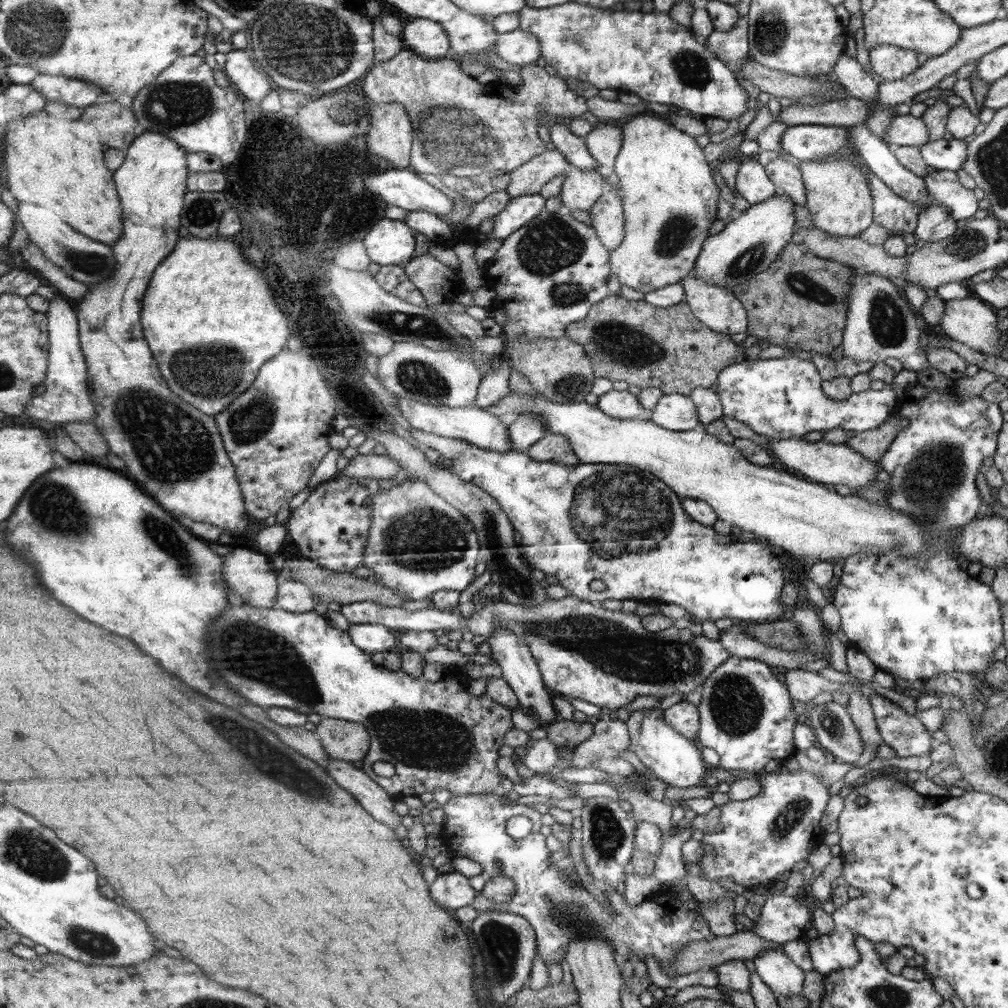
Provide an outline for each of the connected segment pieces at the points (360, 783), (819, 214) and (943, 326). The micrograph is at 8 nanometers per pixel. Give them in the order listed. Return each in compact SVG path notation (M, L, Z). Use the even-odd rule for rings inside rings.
M330 759L324 766L341 787L351 791L360 803L380 822L396 829L402 817L394 810L395 797L388 794L361 769L340 759Z
M830 158L820 162L801 162L799 169L806 189L806 208L812 214L814 227L832 236L858 237L872 224L875 198L868 170L852 158Z
M970 294L970 297L964 299L947 301L947 310L945 310L944 316L940 317L940 324L936 324L934 331L978 352L1001 356L1001 350L1004 348L999 344L998 320L997 310Z

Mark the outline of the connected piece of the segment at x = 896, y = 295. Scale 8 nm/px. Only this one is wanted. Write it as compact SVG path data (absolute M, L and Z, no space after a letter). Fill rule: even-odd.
M855 270L852 280L850 301L847 310L847 322L844 329L844 354L854 358L856 362L884 362L886 358L896 358L906 370L918 373L931 364L927 361L927 353L921 345L926 327L920 316L914 312L901 288L890 279L876 274Z

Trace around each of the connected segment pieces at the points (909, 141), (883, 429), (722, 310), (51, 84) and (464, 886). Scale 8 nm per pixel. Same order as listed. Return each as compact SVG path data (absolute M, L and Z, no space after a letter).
M910 113L906 116L894 116L887 125L886 142L895 146L919 146L928 144L931 131L928 130L922 118L916 118Z
M892 414L883 425L872 430L856 432L846 443L848 446L856 446L856 450L860 450L860 455L864 455L866 459L878 462L888 449L888 445L898 435L898 431L908 426L909 422L910 418Z
M694 274L684 278L680 284L685 290L685 303L694 316L714 331L722 334L742 334L750 324L746 307L732 290L712 286Z
M38 75L30 82L31 87L39 90L40 93L47 98L47 102L62 102L67 106L74 106L80 109L96 104L99 101L105 100L105 94L100 87L96 84L88 83L83 80L78 80L66 76L50 76L50 75Z
M457 871L438 875L432 882L431 890L432 898L441 907L452 910L472 905L474 896L478 896L478 891L471 885L471 879Z

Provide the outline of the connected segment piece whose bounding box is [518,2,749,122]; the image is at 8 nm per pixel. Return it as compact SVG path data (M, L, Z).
M570 2L546 9L526 6L518 14L521 18L518 28L531 32L539 39L546 64L553 66L558 76L564 80L577 78L590 82L599 89L612 88L622 93L636 94L642 101L674 105L689 110L702 119L720 118L726 122L738 122L749 110L748 93L736 78L735 72L698 41L688 28L676 23L668 13L612 12L584 3Z

